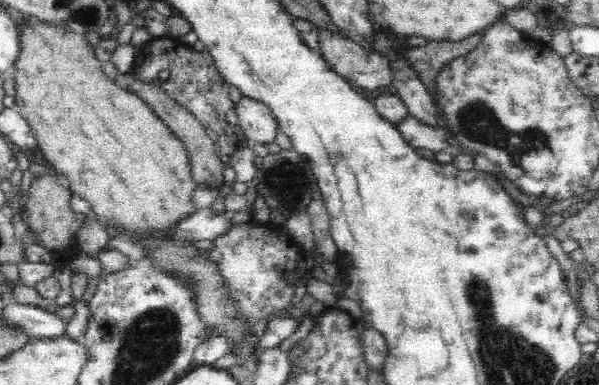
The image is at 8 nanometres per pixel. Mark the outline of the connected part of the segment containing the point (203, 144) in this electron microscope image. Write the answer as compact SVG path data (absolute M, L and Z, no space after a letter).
M118 73L113 80L117 87L123 89L123 91L135 94L140 100L146 102L149 105L149 109L171 130L171 133L180 141L183 141L187 153L189 153L191 174L194 182L199 187L203 187L209 191L215 190L215 192L219 192L224 187L223 178L230 175L229 168L226 163L221 162L214 142L206 134L201 122L179 103L170 100L161 88L139 83L139 81L133 80L129 73Z

